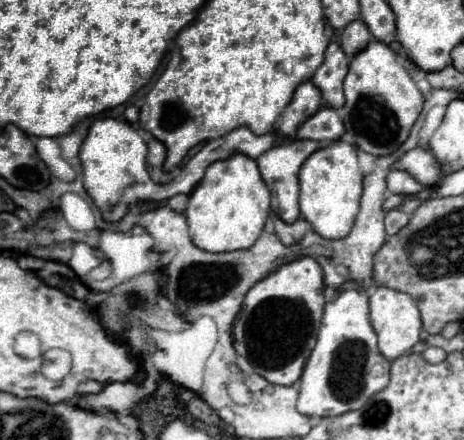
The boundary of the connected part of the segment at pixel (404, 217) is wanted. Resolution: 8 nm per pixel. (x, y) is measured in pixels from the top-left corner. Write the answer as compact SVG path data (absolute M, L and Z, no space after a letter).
M399 208L389 210L385 214L385 232L387 232L387 236L397 234L407 222L409 222L409 214L405 214L403 210L399 210Z

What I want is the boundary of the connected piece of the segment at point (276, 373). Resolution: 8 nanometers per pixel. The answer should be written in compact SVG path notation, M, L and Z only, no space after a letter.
M299 258L277 268L247 292L241 312L233 322L235 350L271 384L291 386L301 378L303 366L317 340L325 306L323 290L321 266L313 258Z

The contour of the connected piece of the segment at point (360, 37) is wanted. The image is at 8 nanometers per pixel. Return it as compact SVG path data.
M361 20L351 22L343 32L341 32L341 48L343 52L353 58L357 52L361 52L363 48L367 48L367 44L371 42L371 34L367 30L367 26Z

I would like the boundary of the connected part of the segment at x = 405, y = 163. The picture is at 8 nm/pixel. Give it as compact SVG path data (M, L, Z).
M413 148L413 150L405 152L397 162L393 162L391 168L409 172L423 186L433 186L443 180L433 154L425 148Z

